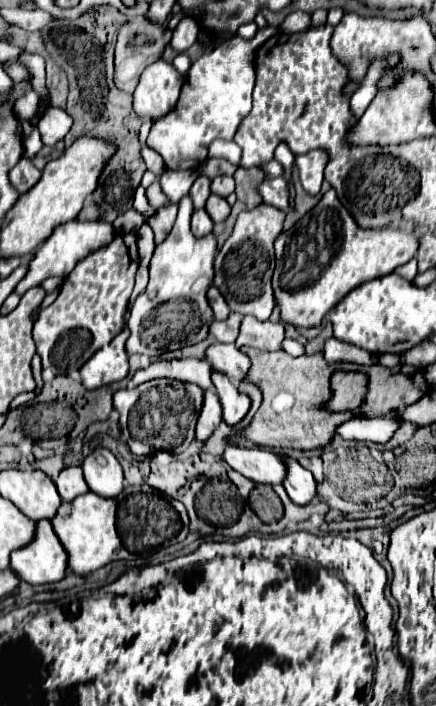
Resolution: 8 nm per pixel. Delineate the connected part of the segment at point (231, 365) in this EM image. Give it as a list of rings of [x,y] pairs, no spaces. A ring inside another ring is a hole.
[[[215,343],[207,349],[207,361],[213,365],[215,371],[227,375],[235,385],[239,385],[243,379],[247,379],[251,359],[245,357],[235,345]]]

